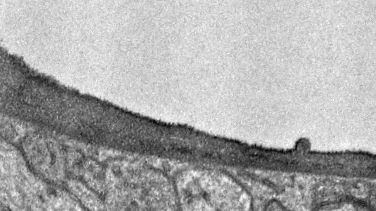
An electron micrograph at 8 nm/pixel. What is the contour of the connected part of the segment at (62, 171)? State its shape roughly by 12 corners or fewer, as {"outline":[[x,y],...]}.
{"outline":[[39,129],[19,146],[29,167],[64,186],[65,152],[50,129]]}

